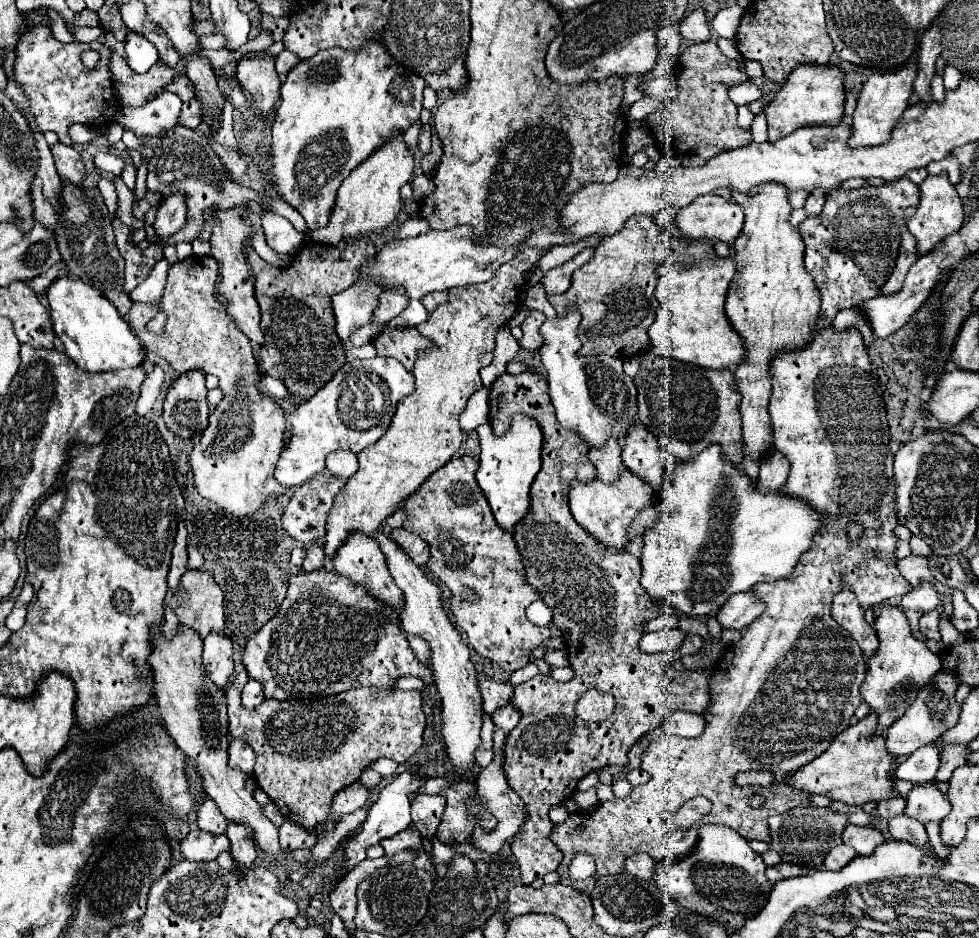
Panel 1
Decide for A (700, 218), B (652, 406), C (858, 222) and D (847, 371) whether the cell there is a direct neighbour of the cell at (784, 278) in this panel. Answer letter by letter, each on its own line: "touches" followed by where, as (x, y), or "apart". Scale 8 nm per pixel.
A: touches (743, 219)
B: touches (739, 410)
C: touches (810, 275)
D: touches (771, 383)

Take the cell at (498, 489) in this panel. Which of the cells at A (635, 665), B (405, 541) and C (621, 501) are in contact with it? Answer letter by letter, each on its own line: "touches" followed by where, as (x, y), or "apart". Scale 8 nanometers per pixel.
A: touches (541, 455)
B: apart
C: apart

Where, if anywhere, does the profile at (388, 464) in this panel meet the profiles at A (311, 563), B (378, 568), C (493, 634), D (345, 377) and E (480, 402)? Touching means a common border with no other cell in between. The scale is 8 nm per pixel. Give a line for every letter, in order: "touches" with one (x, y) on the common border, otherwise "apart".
A: touches (325, 553)
B: touches (346, 538)
C: touches (426, 480)
D: touches (392, 416)
E: touches (462, 412)

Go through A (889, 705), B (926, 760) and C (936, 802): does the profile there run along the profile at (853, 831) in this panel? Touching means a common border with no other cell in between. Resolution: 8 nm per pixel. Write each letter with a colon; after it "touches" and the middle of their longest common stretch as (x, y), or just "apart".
A: apart
B: apart
C: apart

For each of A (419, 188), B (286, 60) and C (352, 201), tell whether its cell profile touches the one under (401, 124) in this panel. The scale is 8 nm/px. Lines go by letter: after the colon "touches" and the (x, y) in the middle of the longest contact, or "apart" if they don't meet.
A: apart
B: touches (293, 67)
C: touches (361, 163)

